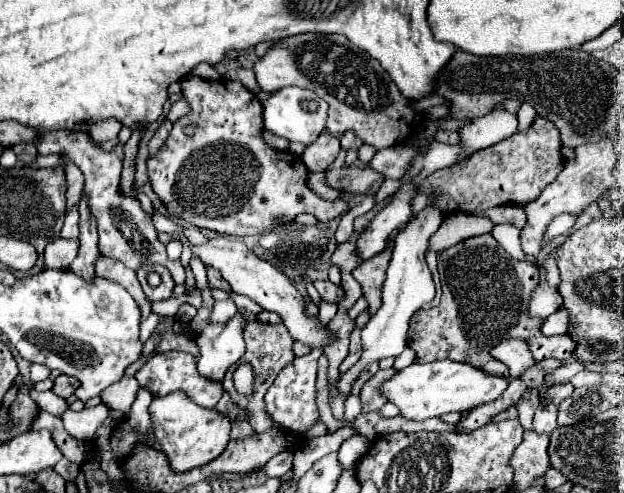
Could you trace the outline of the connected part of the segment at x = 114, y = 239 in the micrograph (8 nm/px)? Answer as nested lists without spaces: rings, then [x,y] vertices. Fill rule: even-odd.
[[[40,130],[42,134],[42,142],[36,146],[40,154],[58,154],[58,152],[66,152],[68,158],[82,170],[84,174],[84,194],[88,196],[88,206],[90,206],[90,212],[94,214],[94,218],[98,220],[98,234],[100,234],[100,254],[104,258],[114,258],[114,260],[120,260],[124,266],[132,268],[132,270],[138,270],[138,266],[142,266],[142,262],[150,262],[150,264],[162,264],[170,270],[172,274],[172,280],[176,284],[182,284],[184,282],[184,268],[180,264],[180,260],[170,260],[166,256],[166,248],[164,244],[158,240],[158,232],[154,228],[154,222],[152,218],[146,214],[146,210],[142,208],[140,200],[138,198],[126,198],[126,194],[118,194],[118,186],[120,186],[120,180],[122,180],[122,160],[114,154],[114,152],[106,152],[102,148],[96,148],[90,140],[88,140],[88,134],[84,132],[68,132],[68,130],[58,130],[58,132],[44,132]]]

